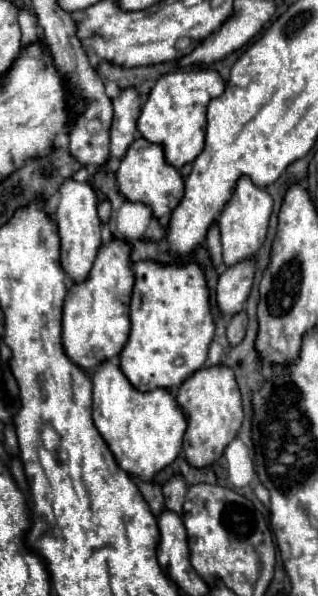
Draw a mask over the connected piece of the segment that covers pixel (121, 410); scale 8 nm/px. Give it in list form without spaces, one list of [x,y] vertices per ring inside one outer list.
[[[106,362],[102,368],[94,370],[92,392],[94,424],[124,472],[140,480],[152,480],[178,458],[186,432],[186,418],[178,412],[178,404],[174,404],[170,392],[162,392],[162,388],[158,388],[158,392],[134,392],[114,362]]]

